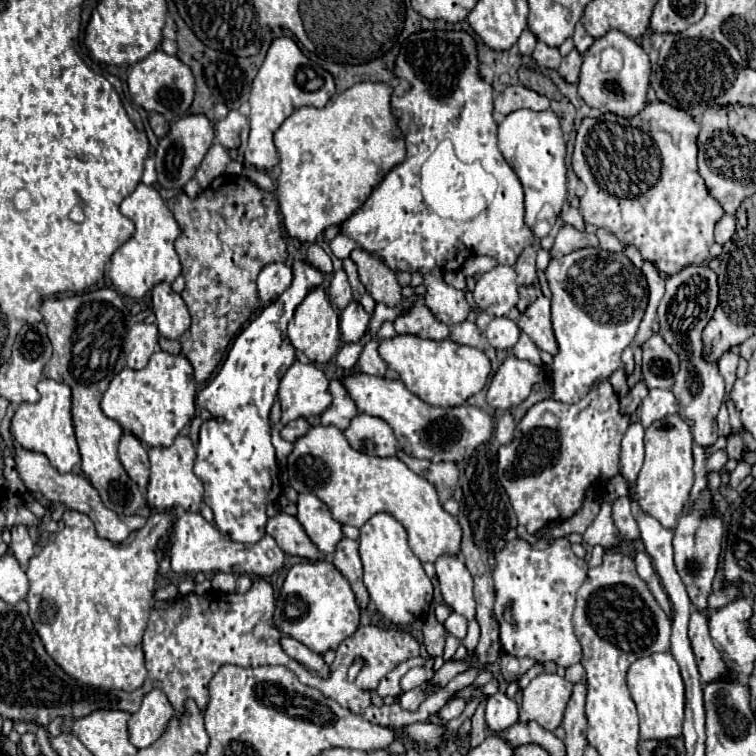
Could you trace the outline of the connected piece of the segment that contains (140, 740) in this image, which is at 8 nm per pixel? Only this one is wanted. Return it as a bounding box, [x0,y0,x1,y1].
[129,689,175,747]

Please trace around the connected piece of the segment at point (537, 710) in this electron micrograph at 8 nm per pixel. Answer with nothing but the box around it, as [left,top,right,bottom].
[519,673,573,731]

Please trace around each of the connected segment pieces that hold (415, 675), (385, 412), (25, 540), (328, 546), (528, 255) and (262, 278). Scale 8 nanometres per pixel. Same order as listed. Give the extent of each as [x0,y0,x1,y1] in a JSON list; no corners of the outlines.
[[401,667,431,691],[343,375,493,463],[9,525,35,565],[297,493,343,555],[515,245,537,285],[257,263,291,303]]

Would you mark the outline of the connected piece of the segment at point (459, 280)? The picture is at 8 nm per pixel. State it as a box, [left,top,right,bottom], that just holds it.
[443,271,467,289]

